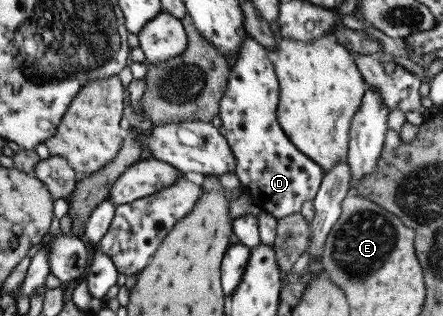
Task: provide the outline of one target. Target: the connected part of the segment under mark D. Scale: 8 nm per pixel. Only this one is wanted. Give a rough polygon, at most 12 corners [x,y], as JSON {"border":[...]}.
{"border":[[246,33],[219,105],[243,190],[277,220],[323,169],[278,122],[279,80]]}

